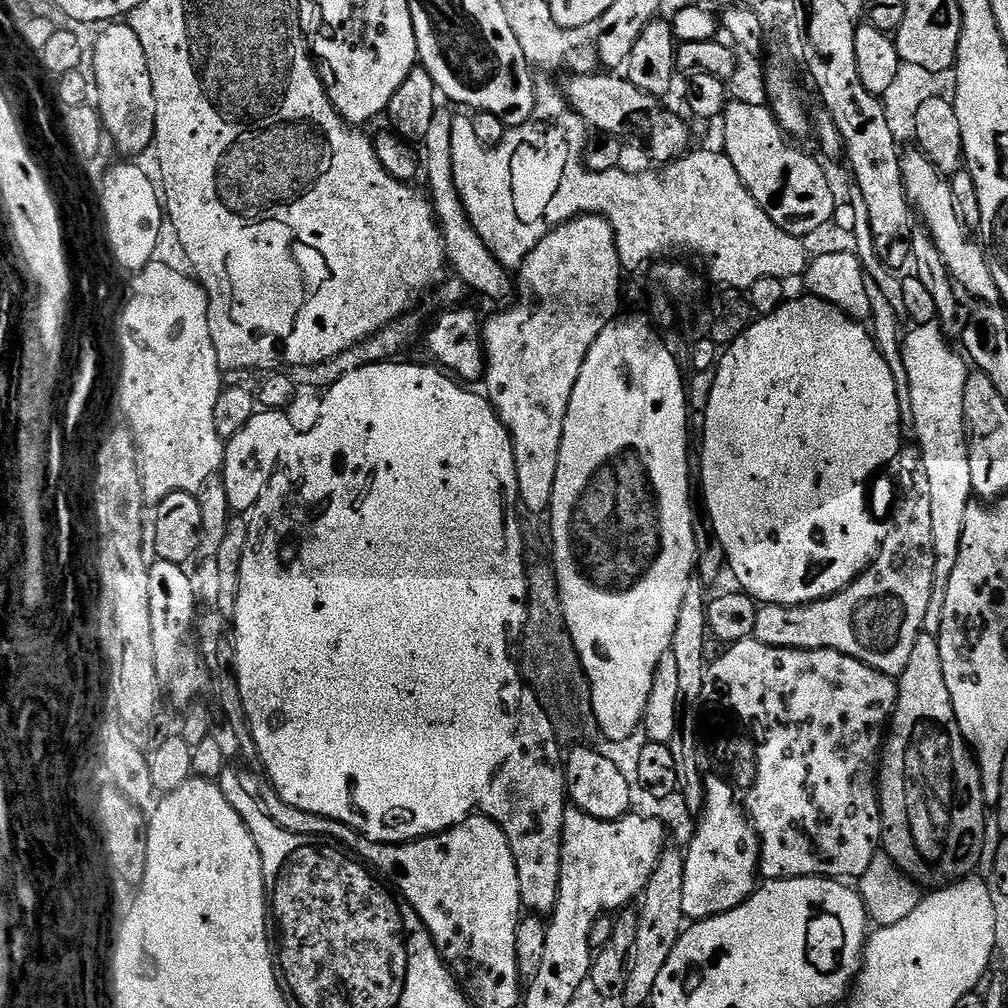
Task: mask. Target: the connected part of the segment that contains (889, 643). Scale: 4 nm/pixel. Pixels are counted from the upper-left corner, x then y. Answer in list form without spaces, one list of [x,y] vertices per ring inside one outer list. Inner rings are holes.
[[[910,492],[901,504],[898,513],[896,513],[896,529],[891,535],[886,536],[884,543],[884,553],[879,555],[872,565],[861,572],[857,576],[853,584],[848,584],[841,592],[836,592],[832,596],[828,596],[824,600],[816,600],[812,604],[799,604],[793,608],[787,608],[785,604],[765,604],[761,603],[756,609],[756,630],[755,639],[760,640],[766,646],[774,646],[775,648],[797,648],[798,650],[835,650],[846,654],[850,658],[860,660],[863,664],[869,664],[874,670],[878,670],[882,674],[898,678],[906,670],[906,662],[910,662],[910,654],[914,654],[914,642],[918,642],[918,638],[924,632],[924,623],[926,622],[926,609],[930,607],[930,594],[934,590],[934,574],[936,573],[936,555],[934,554],[934,526],[930,523],[930,502],[927,495],[923,493],[916,494]]]

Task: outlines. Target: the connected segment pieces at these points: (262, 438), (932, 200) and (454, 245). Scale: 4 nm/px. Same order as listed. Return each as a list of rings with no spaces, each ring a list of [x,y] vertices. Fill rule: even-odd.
[[[256,410],[252,417],[227,441],[224,449],[222,477],[231,511],[248,514],[255,508],[262,494],[267,491],[276,469],[281,467],[285,436],[291,430],[290,418],[284,410]]]
[[[913,150],[901,163],[900,169],[904,175],[904,189],[908,191],[908,202],[918,213],[936,242],[936,249],[942,254],[944,263],[952,274],[953,281],[967,295],[976,297],[977,300],[996,302],[1000,300],[1000,291],[992,277],[992,265],[989,257],[984,257],[984,252],[968,237],[970,228],[965,224],[952,193],[952,185],[936,169],[928,157],[919,150]]]
[[[437,106],[431,119],[430,130],[422,141],[423,171],[428,171],[428,188],[432,202],[432,210],[436,213],[436,222],[440,229],[440,236],[444,240],[444,254],[447,263],[473,288],[492,300],[504,300],[514,292],[514,276],[509,269],[494,258],[494,254],[472,229],[472,223],[460,201],[460,191],[456,189],[454,178],[454,158],[452,157],[452,135],[454,134],[454,117],[451,107]]]

